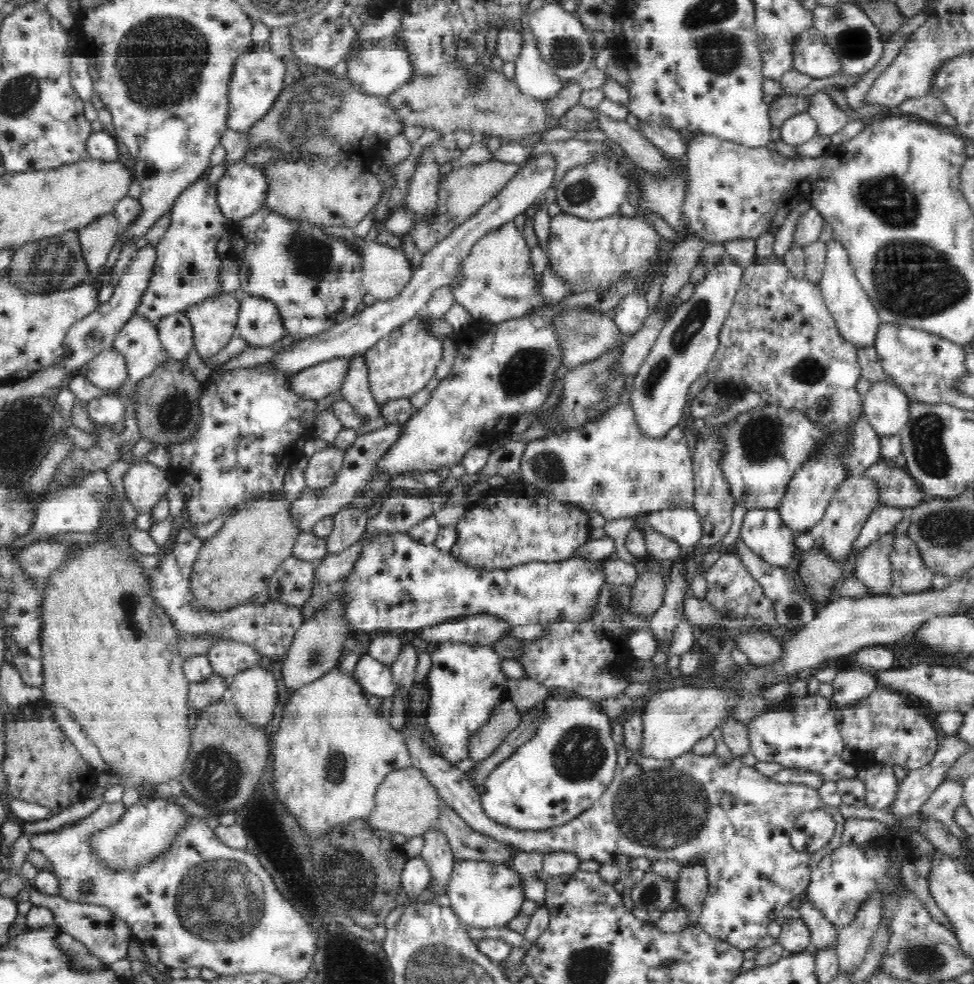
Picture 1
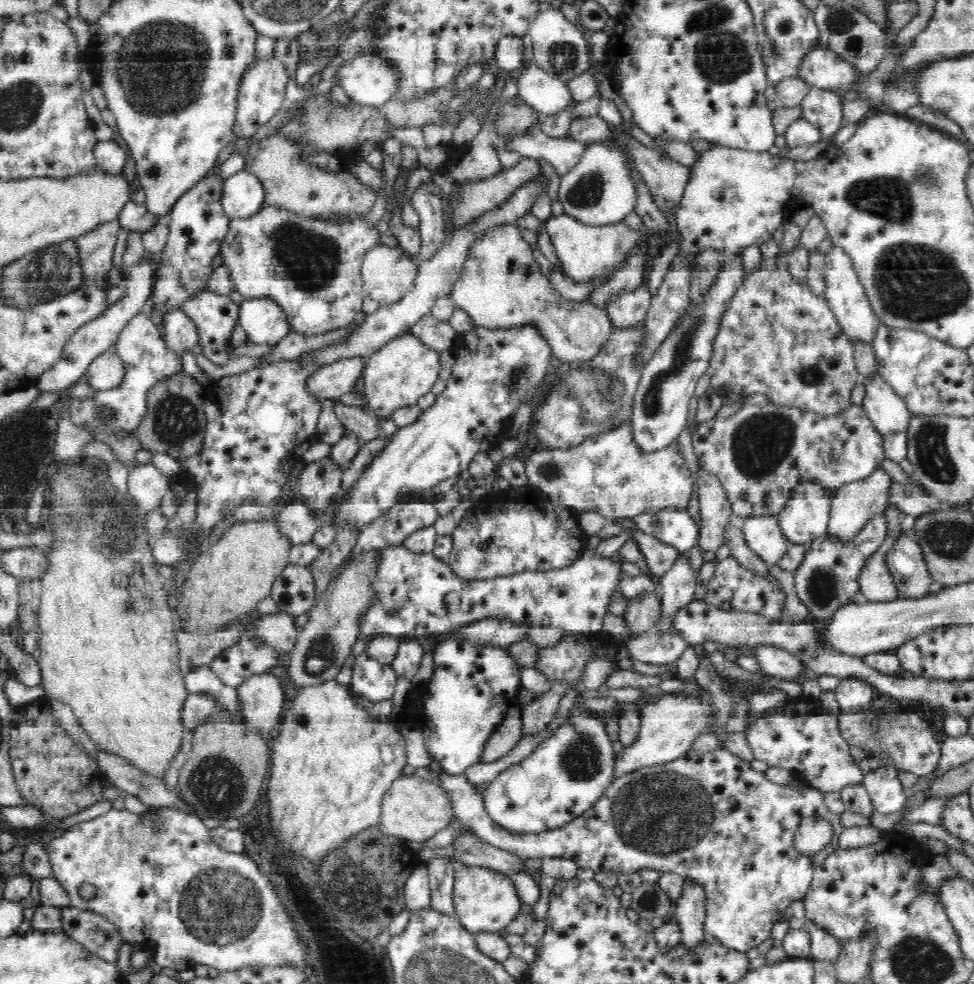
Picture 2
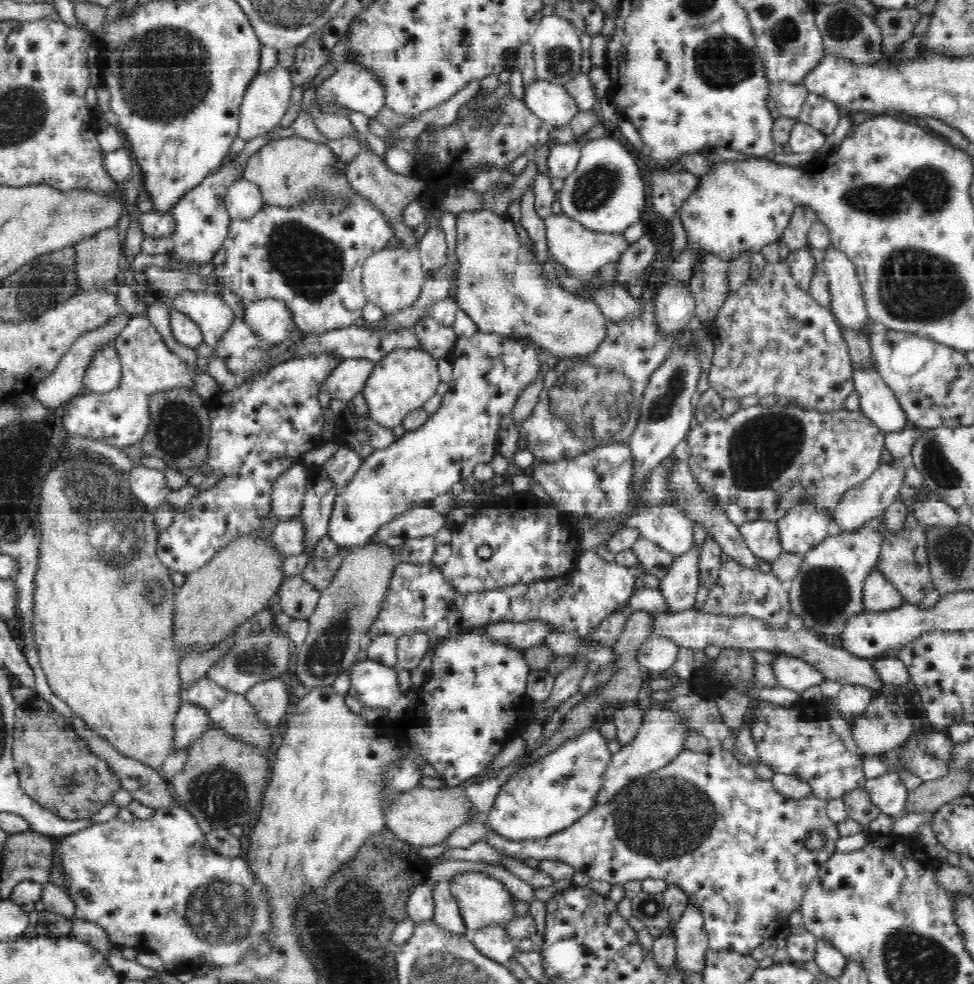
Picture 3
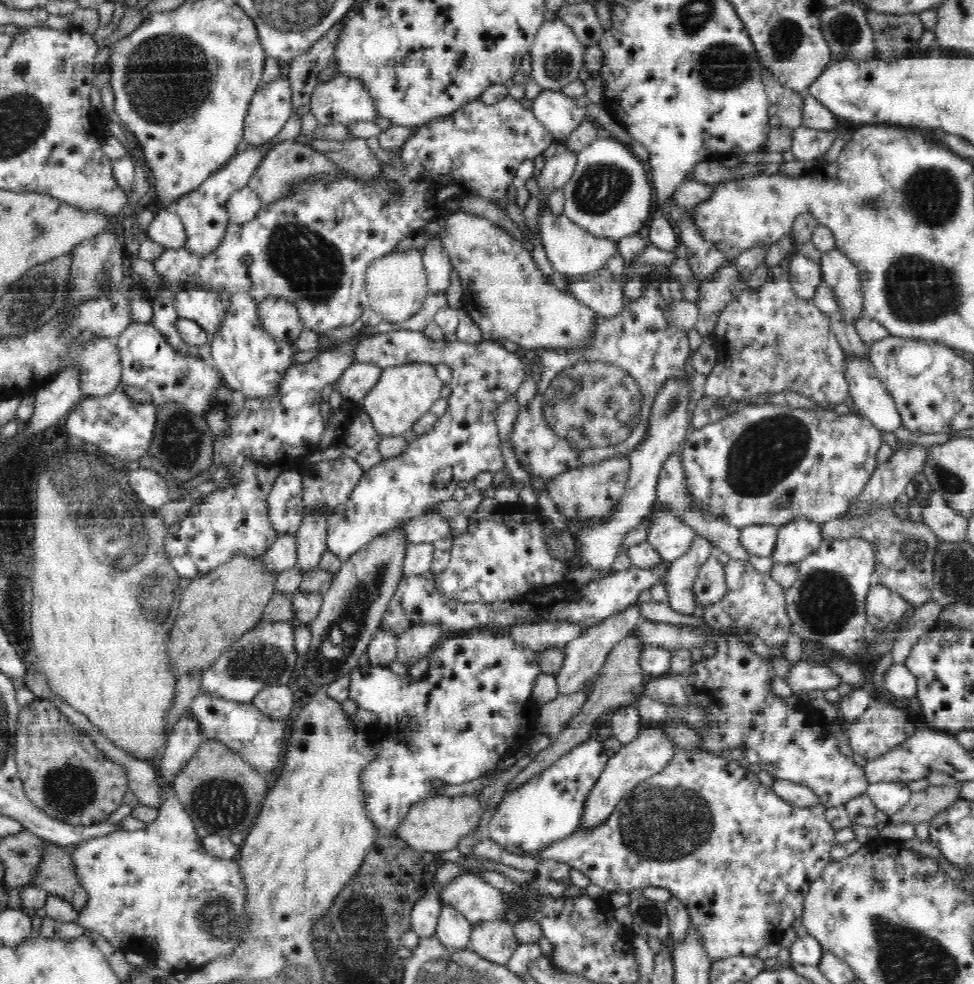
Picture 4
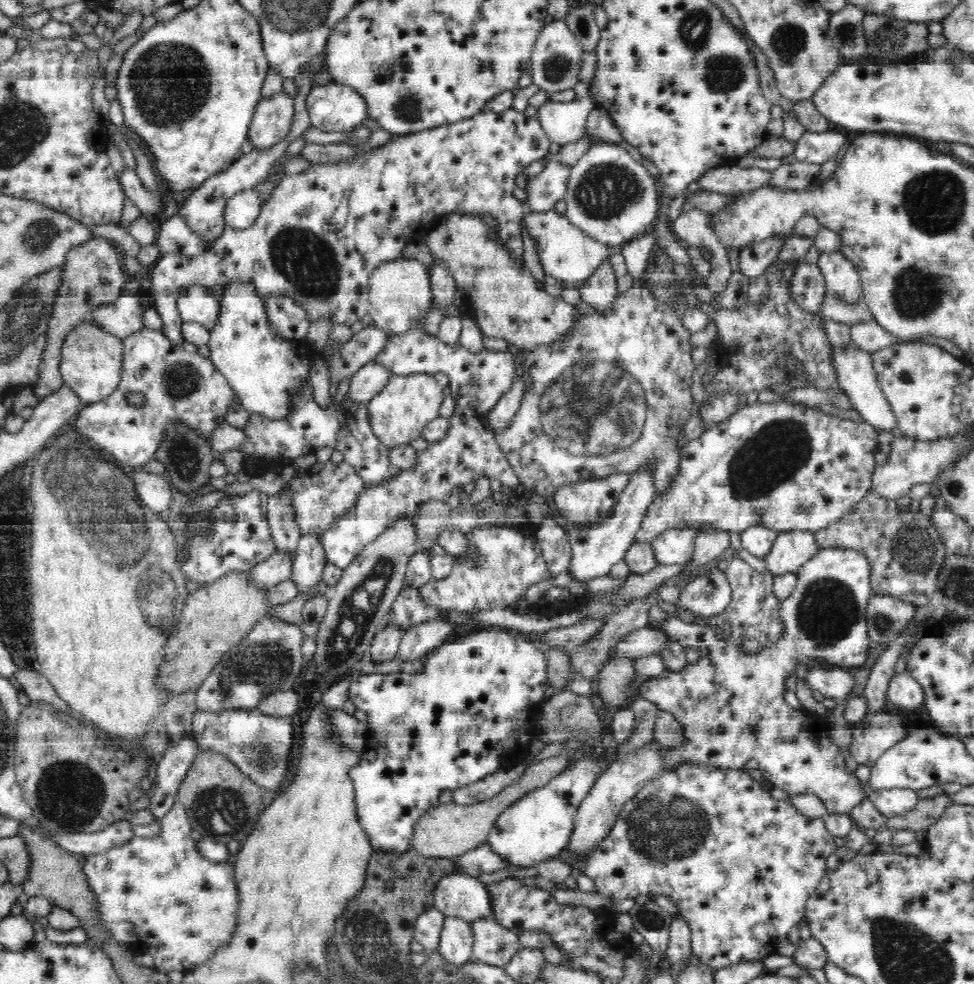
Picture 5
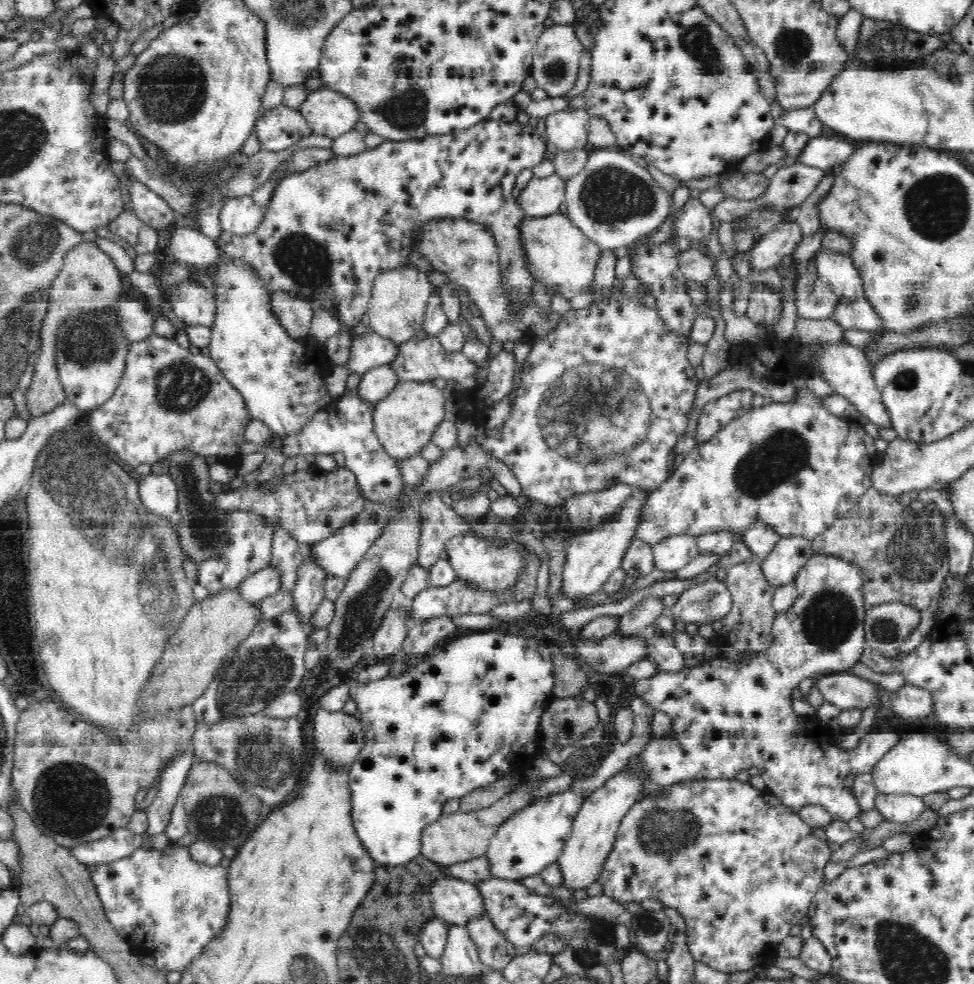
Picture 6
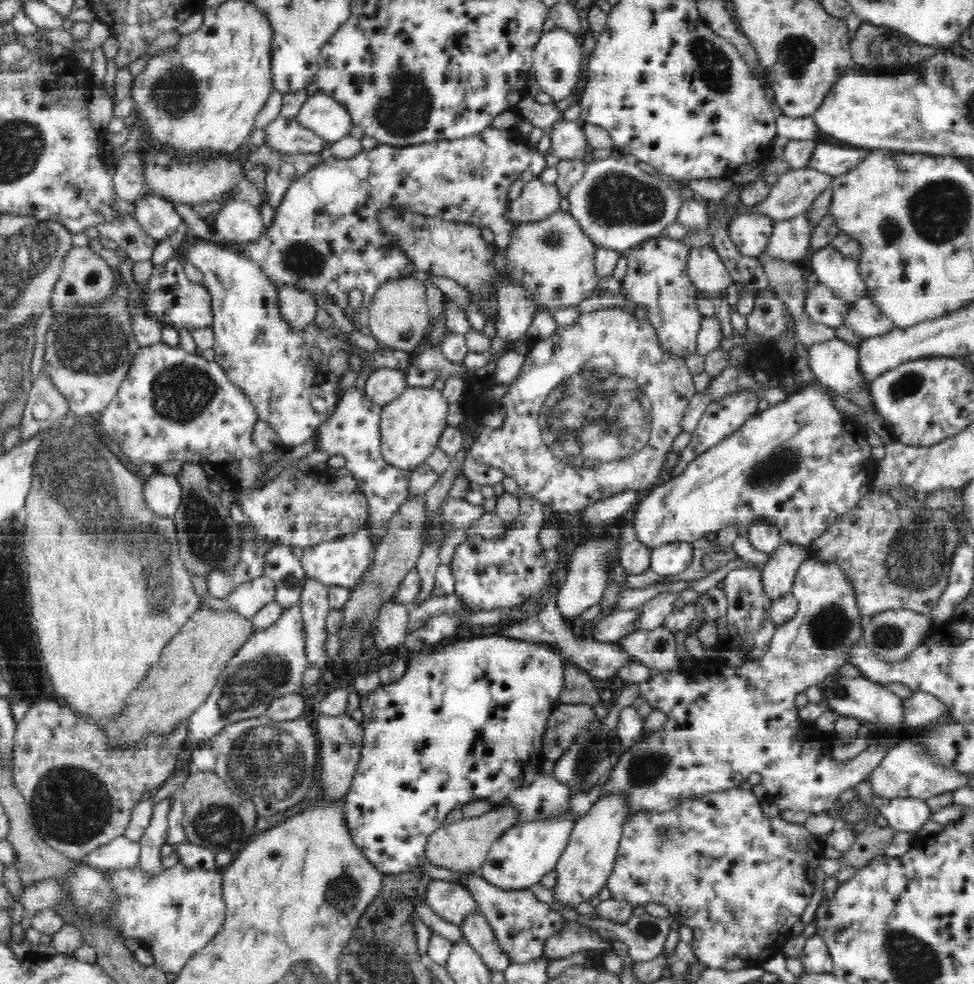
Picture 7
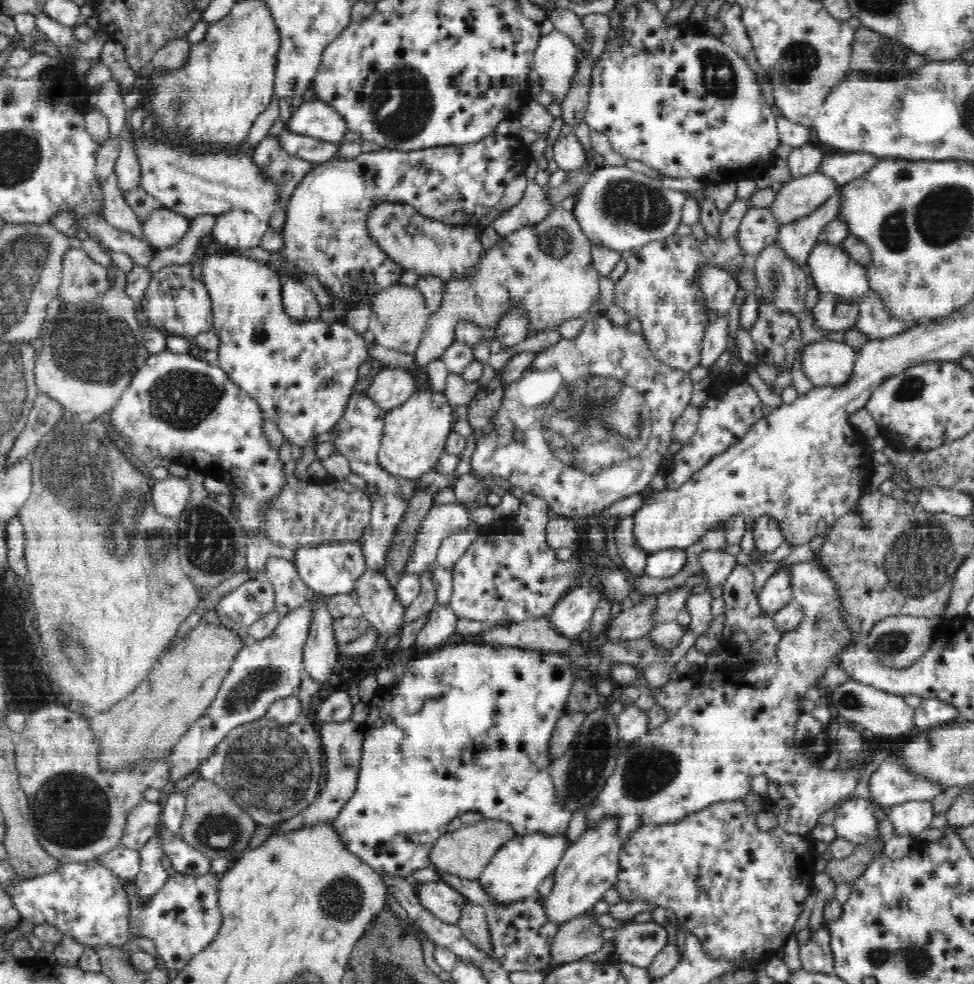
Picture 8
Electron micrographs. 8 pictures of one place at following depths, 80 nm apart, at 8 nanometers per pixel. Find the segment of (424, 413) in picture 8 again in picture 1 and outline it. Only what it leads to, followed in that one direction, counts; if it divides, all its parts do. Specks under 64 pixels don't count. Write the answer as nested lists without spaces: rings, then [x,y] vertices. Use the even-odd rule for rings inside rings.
[[[423,314],[414,316],[412,320],[404,322],[396,332],[392,330],[388,337],[381,338],[382,340],[364,355],[370,390],[378,407],[381,408],[388,399],[409,400],[416,390],[424,388],[424,384],[434,376],[434,368],[442,358],[443,341],[430,332],[427,322]]]

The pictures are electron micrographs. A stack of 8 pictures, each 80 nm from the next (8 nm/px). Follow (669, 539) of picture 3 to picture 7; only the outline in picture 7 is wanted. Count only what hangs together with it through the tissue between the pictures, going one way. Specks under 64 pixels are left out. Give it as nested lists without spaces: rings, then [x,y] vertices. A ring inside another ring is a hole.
[[[671,542],[651,549],[650,569],[657,575],[667,577],[685,571],[692,563],[694,547],[691,542]]]

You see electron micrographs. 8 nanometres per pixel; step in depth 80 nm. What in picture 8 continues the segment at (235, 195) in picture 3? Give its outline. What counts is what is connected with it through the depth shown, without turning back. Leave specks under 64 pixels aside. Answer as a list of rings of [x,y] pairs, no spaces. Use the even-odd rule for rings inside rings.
[[[232,210],[216,217],[211,238],[226,250],[250,248],[260,244],[267,227],[254,213]]]

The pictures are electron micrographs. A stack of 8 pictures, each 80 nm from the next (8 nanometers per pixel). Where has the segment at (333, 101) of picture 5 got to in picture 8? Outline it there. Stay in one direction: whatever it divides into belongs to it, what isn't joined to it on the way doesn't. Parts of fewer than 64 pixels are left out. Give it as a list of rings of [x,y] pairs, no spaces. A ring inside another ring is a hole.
[[[316,99],[303,102],[296,108],[286,126],[288,132],[296,133],[297,136],[314,137],[334,144],[341,144],[348,130],[348,125],[337,116],[336,109]]]

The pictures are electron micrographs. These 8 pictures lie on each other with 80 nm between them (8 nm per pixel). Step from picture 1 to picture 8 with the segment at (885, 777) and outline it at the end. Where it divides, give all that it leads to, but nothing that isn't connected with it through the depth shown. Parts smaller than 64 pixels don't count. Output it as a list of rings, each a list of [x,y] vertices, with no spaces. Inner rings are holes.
[[[904,802],[894,808],[882,808],[880,816],[894,826],[895,835],[917,838],[932,824],[934,813],[932,802]]]

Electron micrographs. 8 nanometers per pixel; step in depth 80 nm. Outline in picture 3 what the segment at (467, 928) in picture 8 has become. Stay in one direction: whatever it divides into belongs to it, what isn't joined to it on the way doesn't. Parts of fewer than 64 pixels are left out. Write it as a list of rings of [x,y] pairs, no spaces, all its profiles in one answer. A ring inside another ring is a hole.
[[[484,926],[474,930],[470,941],[480,953],[493,961],[507,965],[515,954],[516,945],[504,926]]]

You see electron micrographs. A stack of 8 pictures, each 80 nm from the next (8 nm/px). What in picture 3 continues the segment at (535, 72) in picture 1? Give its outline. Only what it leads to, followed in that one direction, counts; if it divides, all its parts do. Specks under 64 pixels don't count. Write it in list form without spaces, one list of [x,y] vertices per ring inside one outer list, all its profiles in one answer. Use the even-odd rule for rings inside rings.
[[[538,77],[524,90],[523,101],[540,120],[552,125],[552,128],[568,125],[579,109],[565,86]]]

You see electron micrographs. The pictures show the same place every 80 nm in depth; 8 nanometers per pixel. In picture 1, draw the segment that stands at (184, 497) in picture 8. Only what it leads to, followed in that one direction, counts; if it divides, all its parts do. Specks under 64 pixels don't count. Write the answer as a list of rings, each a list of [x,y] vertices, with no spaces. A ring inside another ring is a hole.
[[[149,461],[134,462],[122,477],[123,496],[138,513],[148,513],[172,484],[165,470]]]

